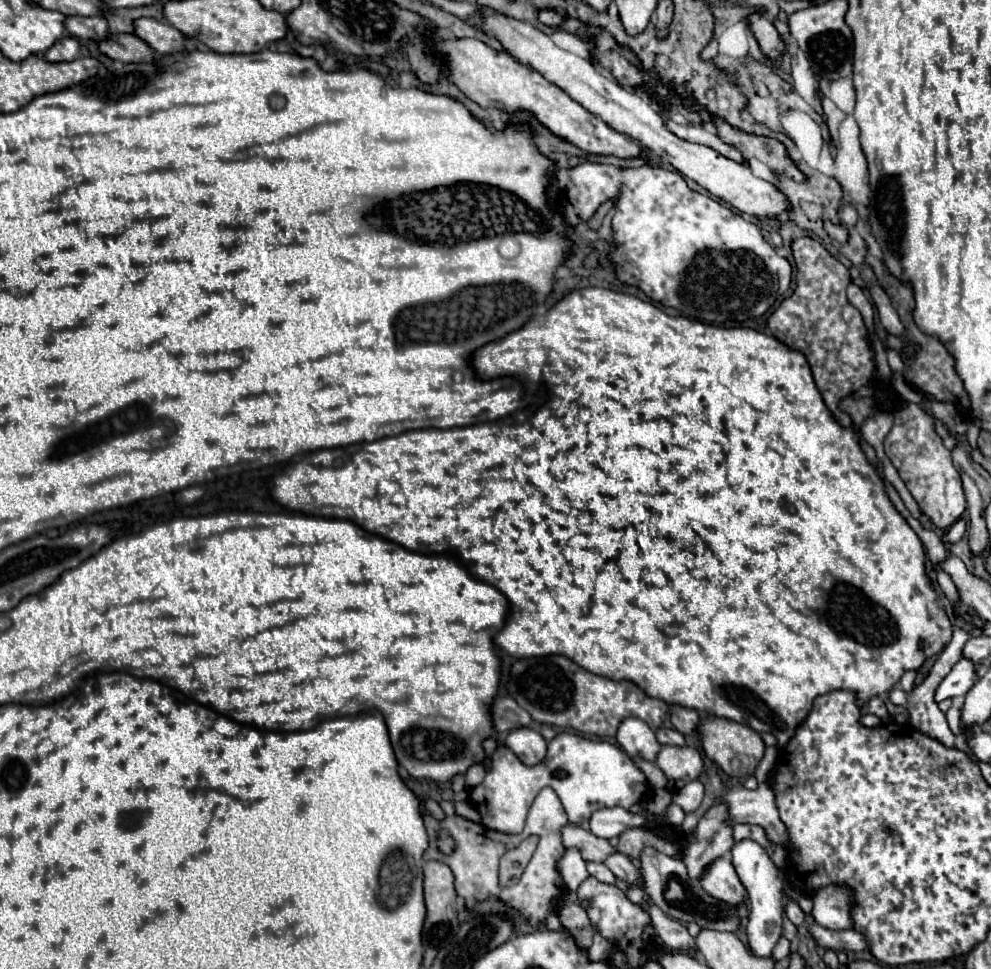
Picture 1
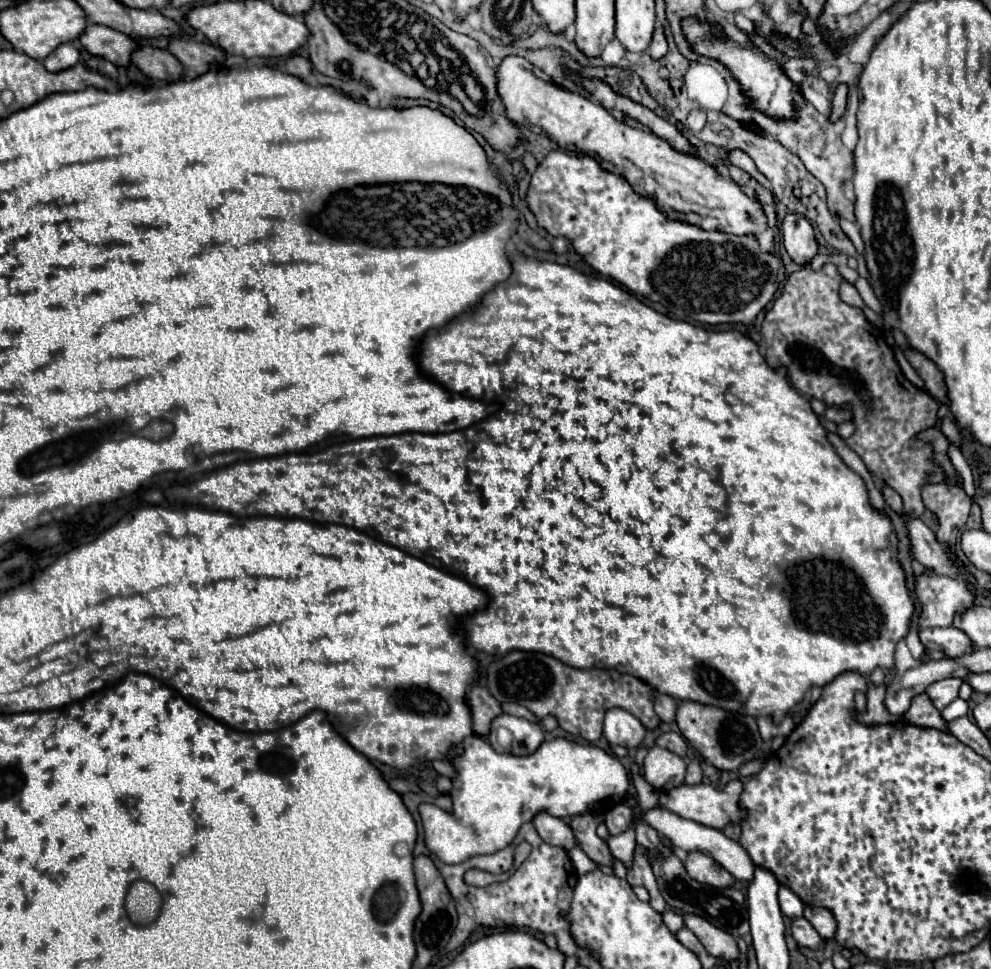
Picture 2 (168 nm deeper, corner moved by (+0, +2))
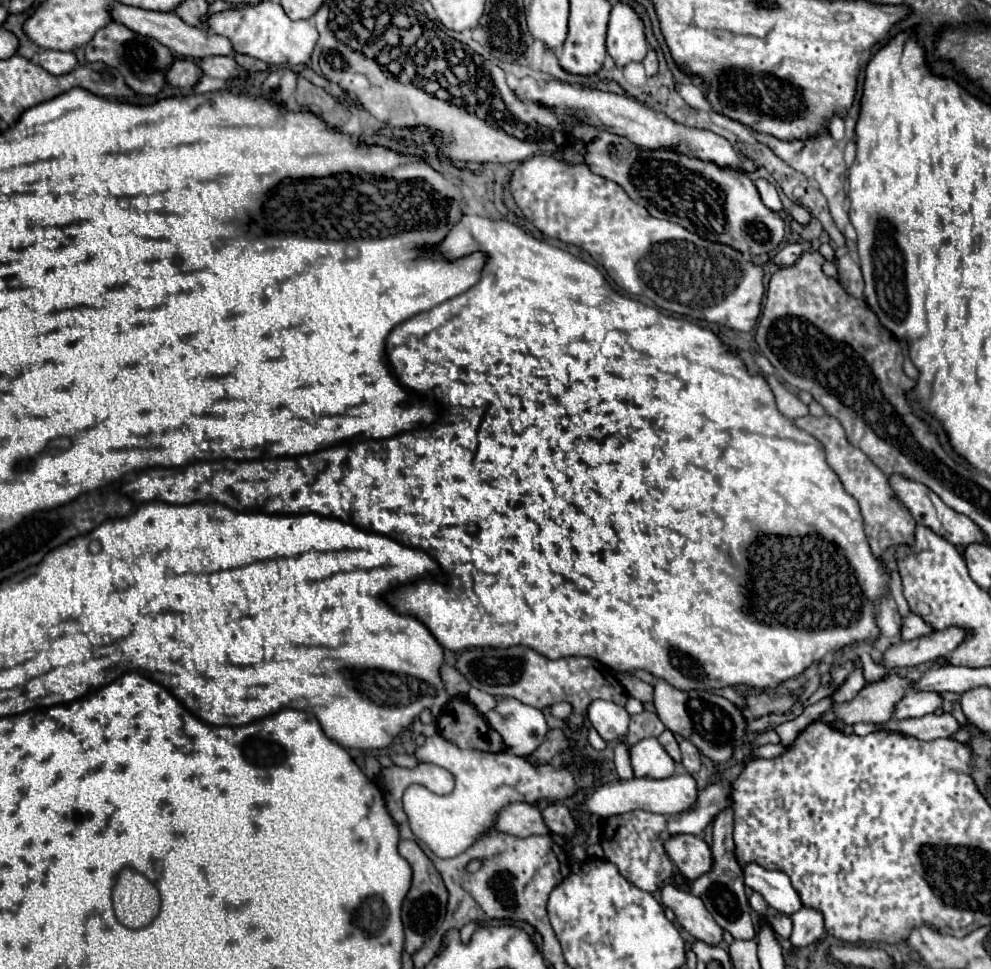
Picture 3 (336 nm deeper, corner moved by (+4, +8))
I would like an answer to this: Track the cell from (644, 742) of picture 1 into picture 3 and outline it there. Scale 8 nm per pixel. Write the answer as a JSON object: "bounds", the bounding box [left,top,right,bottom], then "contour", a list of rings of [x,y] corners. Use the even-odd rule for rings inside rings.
{"bounds":[586,700,630,742],"contour":[[[594,700],[586,708],[586,714],[588,714],[590,724],[596,728],[596,732],[606,742],[618,740],[618,738],[622,738],[628,732],[630,716],[628,716],[628,712],[622,706],[618,706],[614,702]]]}

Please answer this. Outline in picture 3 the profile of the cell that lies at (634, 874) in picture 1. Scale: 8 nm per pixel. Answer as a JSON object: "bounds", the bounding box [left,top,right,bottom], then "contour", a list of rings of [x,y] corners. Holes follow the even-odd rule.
{"bounds":[542,802,576,838],"contour":[[[558,802],[548,804],[546,808],[542,808],[542,818],[544,818],[544,824],[550,828],[550,832],[554,834],[562,834],[570,838],[576,832],[574,818],[564,804],[558,804]]]}

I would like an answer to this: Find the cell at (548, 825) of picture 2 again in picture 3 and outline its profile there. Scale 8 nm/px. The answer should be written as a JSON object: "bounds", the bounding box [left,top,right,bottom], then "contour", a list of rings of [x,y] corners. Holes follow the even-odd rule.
{"bounds":[494,802,550,838],"contour":[[[514,802],[504,806],[504,810],[496,814],[494,826],[498,832],[512,834],[518,838],[526,838],[532,834],[550,834],[550,830],[544,826],[540,808],[524,802]]]}

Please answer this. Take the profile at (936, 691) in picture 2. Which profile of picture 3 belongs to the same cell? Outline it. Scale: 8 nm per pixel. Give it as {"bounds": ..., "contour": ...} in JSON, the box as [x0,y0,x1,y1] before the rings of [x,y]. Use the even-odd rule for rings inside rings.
{"bounds":[894,692,942,720],"contour":[[[916,692],[904,694],[904,698],[894,706],[894,718],[906,720],[906,718],[920,718],[926,714],[934,714],[936,708],[940,708],[942,698],[934,692]]]}

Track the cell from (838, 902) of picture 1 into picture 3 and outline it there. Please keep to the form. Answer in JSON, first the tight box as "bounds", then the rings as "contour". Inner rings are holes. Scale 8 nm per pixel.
{"bounds":[790,908,824,946],"contour":[[[800,908],[792,916],[790,942],[794,946],[812,946],[824,934],[824,918],[814,908]]]}

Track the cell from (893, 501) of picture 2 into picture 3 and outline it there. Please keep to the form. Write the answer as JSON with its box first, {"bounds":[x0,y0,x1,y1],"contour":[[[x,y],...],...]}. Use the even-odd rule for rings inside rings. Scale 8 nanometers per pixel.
{"bounds":[794,414,916,558],"contour":[[[806,414],[802,418],[796,418],[794,424],[824,444],[826,462],[830,462],[830,468],[842,480],[846,492],[858,500],[860,510],[862,510],[862,518],[864,518],[864,532],[866,532],[872,554],[876,558],[880,558],[892,546],[912,544],[914,542],[914,528],[916,528],[912,514],[892,492],[888,476],[878,466],[874,466],[872,460],[860,448],[852,446],[846,440],[846,434],[844,434],[844,428],[840,426],[840,422],[836,422],[836,418],[830,418],[830,416],[816,418],[812,414]]]}

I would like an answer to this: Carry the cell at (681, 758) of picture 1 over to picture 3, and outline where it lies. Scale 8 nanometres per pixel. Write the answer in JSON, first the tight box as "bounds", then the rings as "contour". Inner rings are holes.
{"bounds":[630,738,674,778],"contour":[[[644,738],[630,748],[634,776],[638,778],[668,778],[674,774],[674,760],[660,746],[658,738]]]}

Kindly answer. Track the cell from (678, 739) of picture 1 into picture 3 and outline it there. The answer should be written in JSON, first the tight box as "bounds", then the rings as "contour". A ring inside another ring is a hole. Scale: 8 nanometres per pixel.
{"bounds":[658,730,682,764],"contour":[[[664,730],[662,736],[658,738],[658,742],[664,746],[664,750],[670,754],[670,758],[672,758],[676,764],[682,760],[682,756],[680,756],[680,748],[678,748],[678,742],[676,742],[676,738],[674,738],[674,734],[672,734],[670,730]]]}

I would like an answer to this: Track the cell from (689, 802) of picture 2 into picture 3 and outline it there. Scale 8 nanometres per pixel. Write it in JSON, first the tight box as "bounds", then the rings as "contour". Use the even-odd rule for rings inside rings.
{"bounds":[578,774,696,818],"contour":[[[690,774],[682,776],[670,776],[662,780],[652,778],[630,778],[630,780],[616,780],[610,784],[602,784],[594,788],[584,802],[578,804],[578,810],[588,814],[598,814],[602,818],[610,818],[616,814],[626,814],[632,810],[646,810],[646,812],[658,812],[658,814],[676,814],[690,810],[690,806],[696,804],[696,782]]]}

